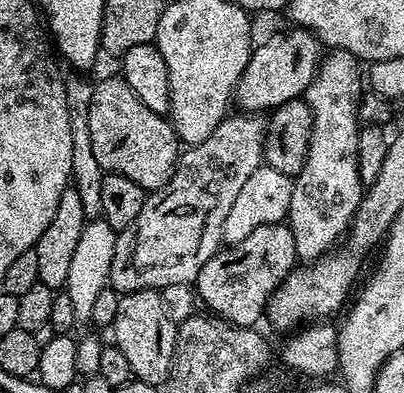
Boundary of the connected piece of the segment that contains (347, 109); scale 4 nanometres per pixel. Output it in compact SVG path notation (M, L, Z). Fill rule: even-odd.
M347 49L327 52L319 60L316 75L304 94L306 106L312 111L312 135L304 167L297 177L293 178L294 190L288 224L292 231L292 239L296 239L299 258L306 263L329 253L343 240L346 230L350 228L350 220L362 202L364 184L358 170L357 143L360 132L358 104L364 94L364 73L358 68L360 68L358 58L353 57Z

